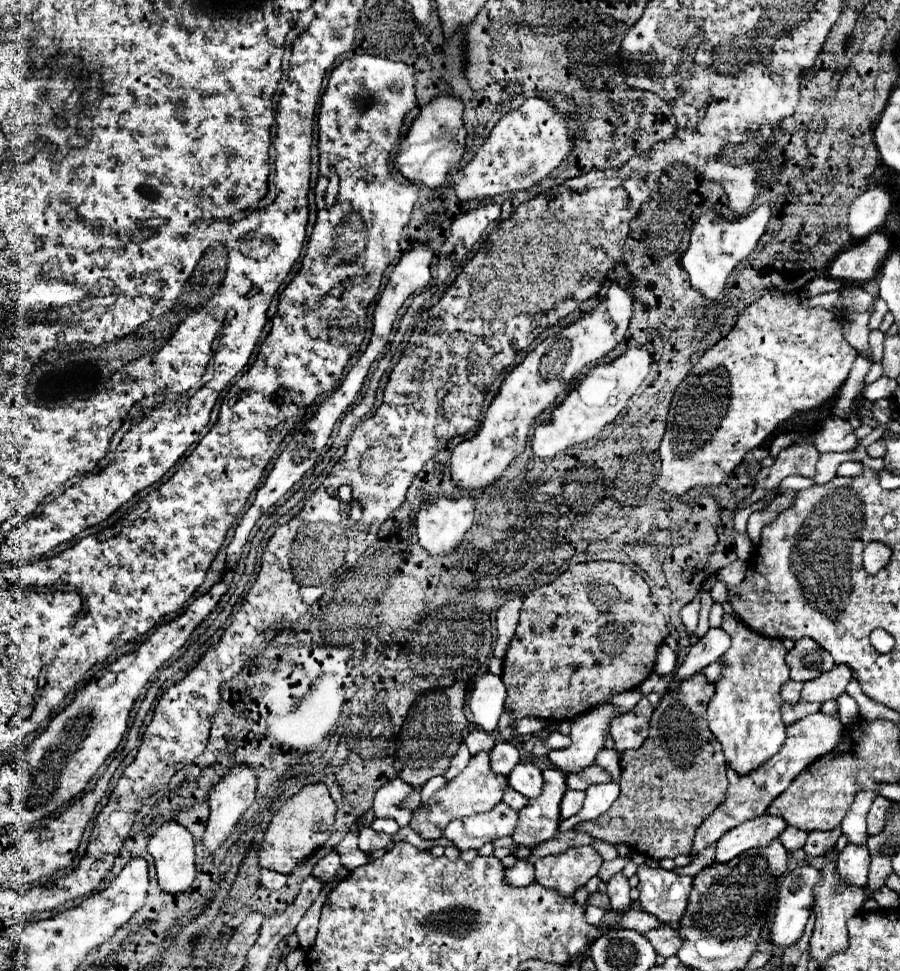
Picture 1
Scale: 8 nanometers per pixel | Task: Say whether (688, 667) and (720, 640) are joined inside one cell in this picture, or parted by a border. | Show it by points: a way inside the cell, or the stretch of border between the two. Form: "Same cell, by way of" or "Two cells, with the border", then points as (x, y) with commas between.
Same cell, by way of (707, 656)

